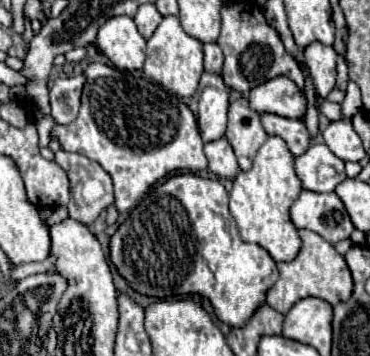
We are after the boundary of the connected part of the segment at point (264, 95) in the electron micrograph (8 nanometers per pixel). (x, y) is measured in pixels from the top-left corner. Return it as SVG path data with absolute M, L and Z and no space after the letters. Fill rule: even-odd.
M277 76L255 86L249 94L249 104L259 114L273 112L285 118L303 118L309 106L307 96L289 76Z

